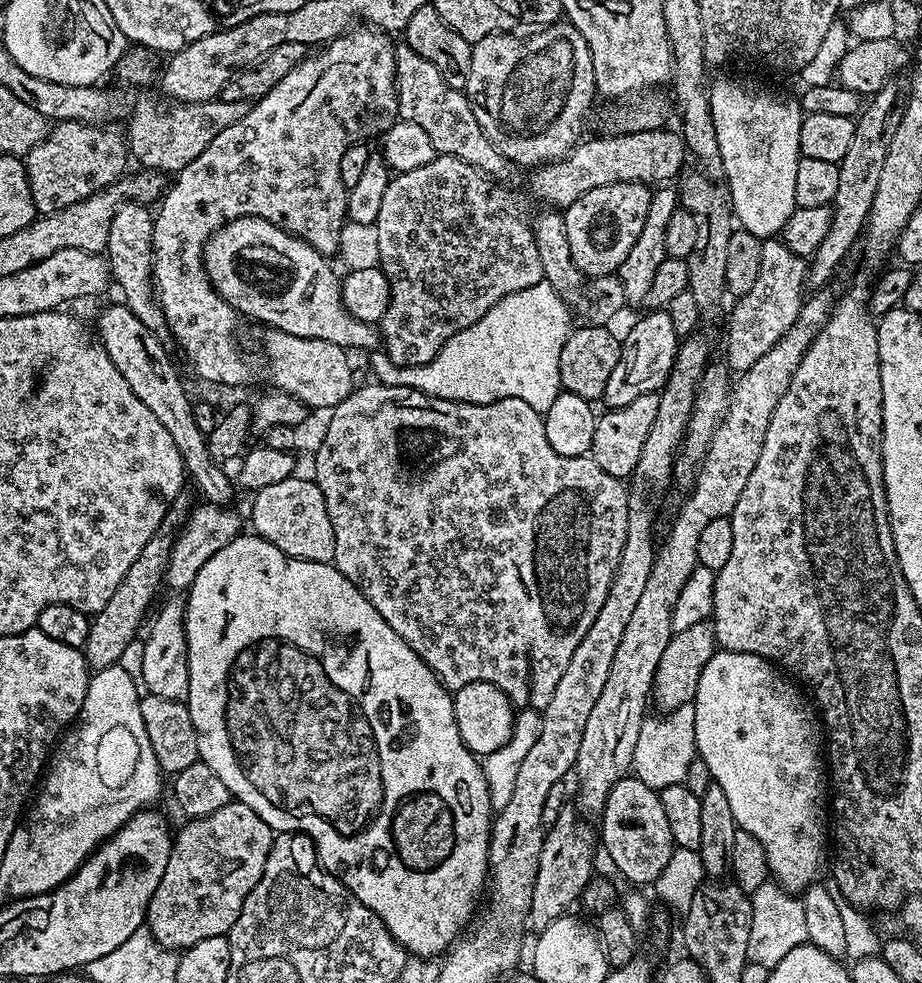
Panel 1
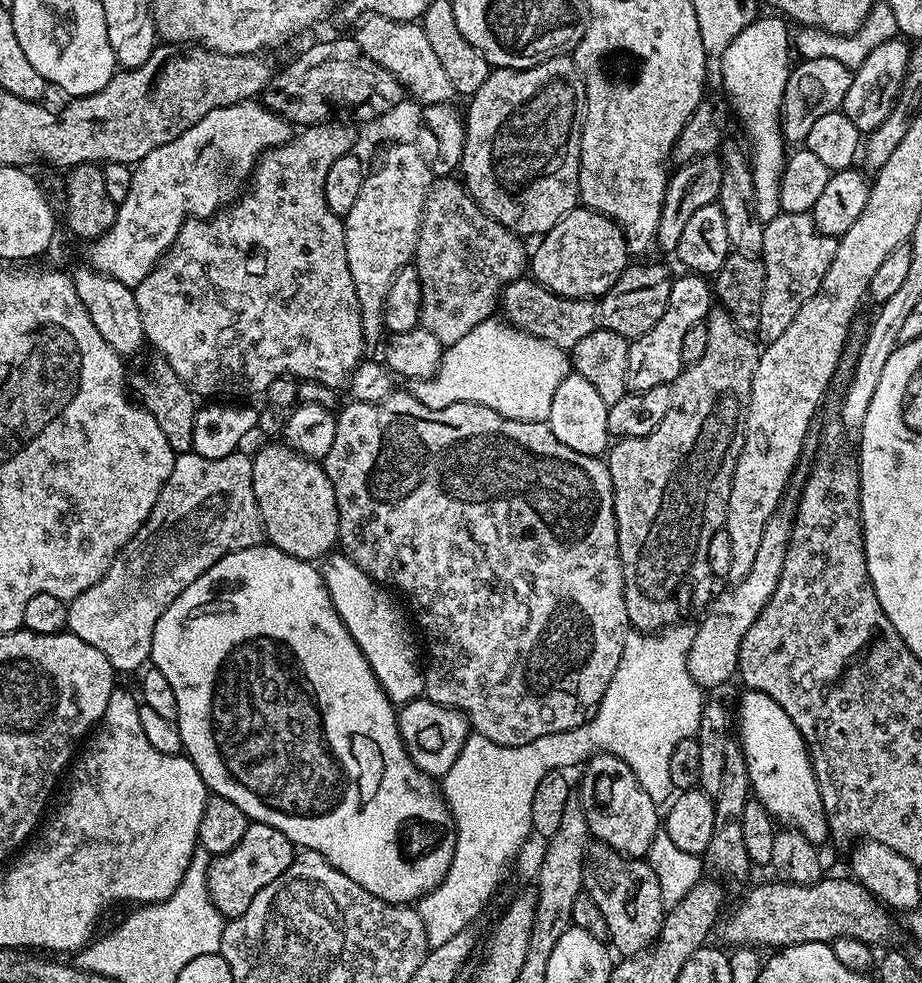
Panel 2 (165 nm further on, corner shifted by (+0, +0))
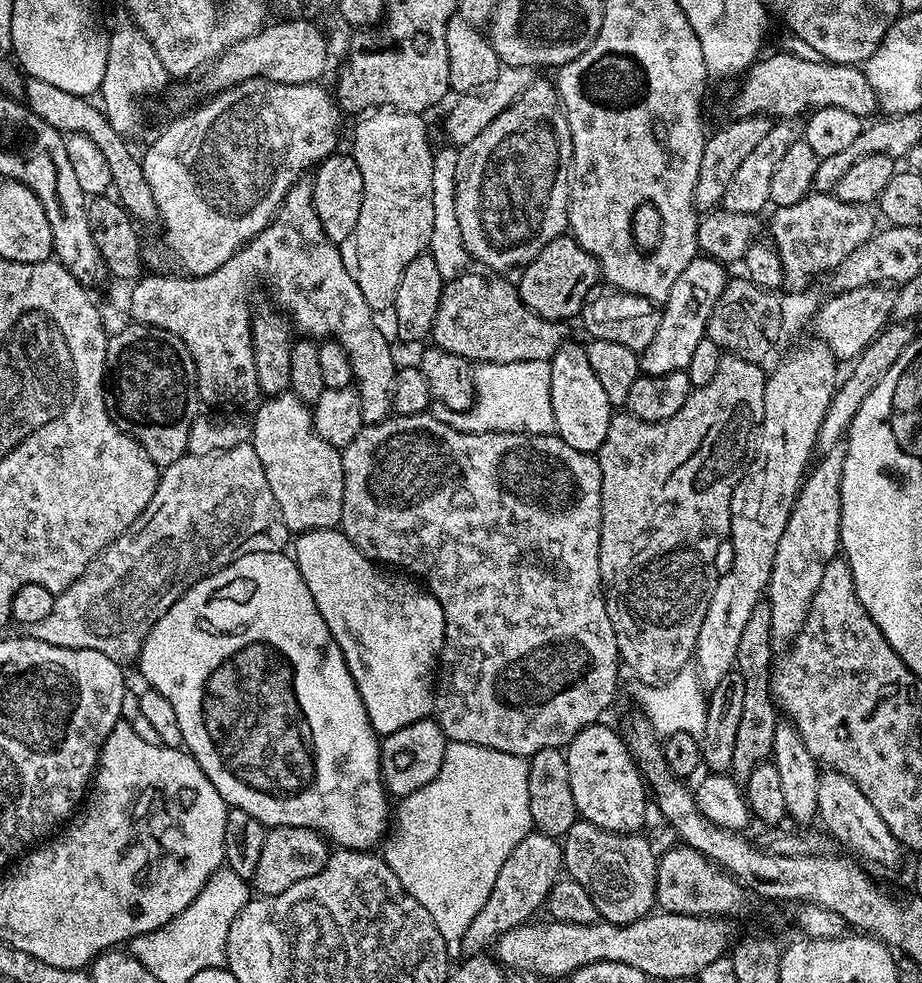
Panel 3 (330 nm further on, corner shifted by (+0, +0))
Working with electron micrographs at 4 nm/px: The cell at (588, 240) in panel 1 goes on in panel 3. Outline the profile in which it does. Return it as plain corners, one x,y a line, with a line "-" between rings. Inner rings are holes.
568,234
550,242
546,250
538,254
538,258
524,265
519,276
518,291
524,305
542,318
561,322
568,322
571,316
581,315
584,305
593,295
592,287
596,280
601,279
600,266
596,259
586,250
582,250
578,241

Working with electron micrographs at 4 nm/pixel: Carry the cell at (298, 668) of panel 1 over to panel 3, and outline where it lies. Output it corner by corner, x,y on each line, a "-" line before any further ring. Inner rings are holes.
259,552
246,554
222,570
202,578
150,630
138,657
140,672
151,691
162,694
174,706
178,714
178,726
182,726
183,747
192,753
192,757
202,766
206,778
218,790
224,803
254,814
265,826
281,828
298,826
320,833
325,840
342,848
372,850
385,839
390,827
390,797
380,780
380,740
370,726
366,708
356,689
354,678
344,661
338,642
330,634
310,586
302,578
295,559
284,552

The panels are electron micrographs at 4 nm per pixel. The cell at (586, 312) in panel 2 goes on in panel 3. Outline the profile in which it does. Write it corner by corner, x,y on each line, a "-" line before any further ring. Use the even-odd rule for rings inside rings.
468,270
443,285
430,333
431,343
464,360
482,364
551,361
554,353
566,342
565,325
559,320
542,318
528,309
520,300
515,283
507,284
504,278
487,280
479,276
484,274
476,272

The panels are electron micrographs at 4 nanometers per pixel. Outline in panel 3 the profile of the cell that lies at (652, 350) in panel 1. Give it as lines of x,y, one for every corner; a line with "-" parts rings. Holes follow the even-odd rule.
700,254
690,262
690,266
686,266
686,270
682,270
682,274
678,274
678,279
674,286
670,286
670,294
662,305
658,334
654,334
650,346
646,346
646,350
639,353
643,375
682,372
690,366
690,357
698,347
698,342
706,339
708,319
714,310
714,302
718,302
722,290
728,285
730,276
724,270
726,268
723,263

